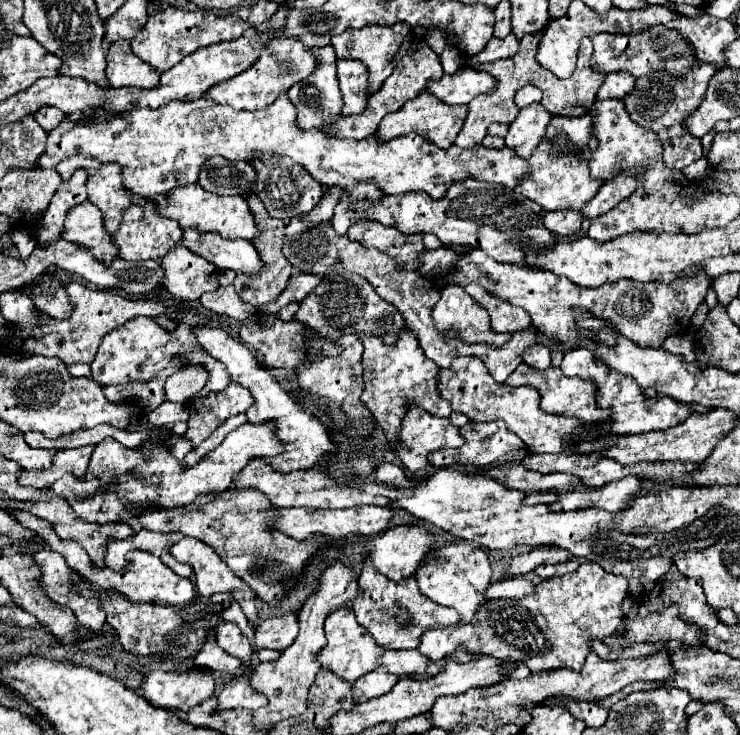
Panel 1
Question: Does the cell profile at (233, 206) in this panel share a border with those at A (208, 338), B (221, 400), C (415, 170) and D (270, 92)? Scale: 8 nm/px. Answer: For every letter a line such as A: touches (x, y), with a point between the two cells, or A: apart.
A: apart
B: apart
C: touches (174, 188)
D: apart

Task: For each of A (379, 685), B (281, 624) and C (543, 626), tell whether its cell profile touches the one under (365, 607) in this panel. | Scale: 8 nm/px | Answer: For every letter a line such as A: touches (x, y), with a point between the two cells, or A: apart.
A: apart
B: apart
C: touches (433, 626)

